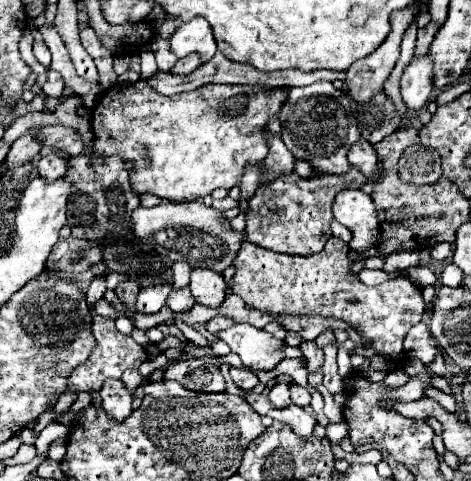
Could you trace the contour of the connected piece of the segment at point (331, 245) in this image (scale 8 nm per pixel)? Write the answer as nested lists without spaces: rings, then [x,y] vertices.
[[[330,238],[322,252],[312,256],[276,254],[252,242],[244,242],[234,260],[236,274],[232,278],[232,292],[238,294],[248,306],[266,310],[274,316],[336,316],[354,326],[362,336],[372,340],[372,348],[392,360],[404,356],[404,336],[420,322],[424,314],[422,290],[408,278],[392,278],[378,286],[364,286],[350,274],[348,244],[340,238]]]

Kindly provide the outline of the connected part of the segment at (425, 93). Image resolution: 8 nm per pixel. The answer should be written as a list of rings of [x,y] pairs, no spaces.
[[[428,54],[414,56],[408,68],[404,70],[400,84],[402,84],[400,92],[402,92],[404,104],[412,108],[412,112],[418,112],[420,108],[424,108],[430,100],[430,92],[434,90],[432,88],[432,58]]]

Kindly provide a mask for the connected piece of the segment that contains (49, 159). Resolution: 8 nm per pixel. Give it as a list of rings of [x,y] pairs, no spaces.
[[[52,152],[52,154],[48,154],[48,156],[44,156],[44,158],[40,158],[40,160],[38,160],[36,170],[38,170],[38,174],[40,174],[44,180],[52,182],[52,180],[58,180],[58,178],[62,178],[62,176],[64,176],[66,166],[68,166],[68,164],[66,164],[66,160]]]

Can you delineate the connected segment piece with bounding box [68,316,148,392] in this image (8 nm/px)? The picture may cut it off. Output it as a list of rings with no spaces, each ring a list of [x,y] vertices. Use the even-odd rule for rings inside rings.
[[[94,316],[92,320],[92,332],[96,338],[96,348],[92,350],[90,358],[76,368],[70,378],[68,378],[68,388],[76,388],[78,392],[88,392],[90,388],[100,390],[102,382],[106,378],[120,378],[122,372],[126,368],[139,368],[139,366],[148,359],[148,354],[130,335],[120,334],[116,328],[108,328],[112,326],[114,320],[104,318],[104,316]]]

